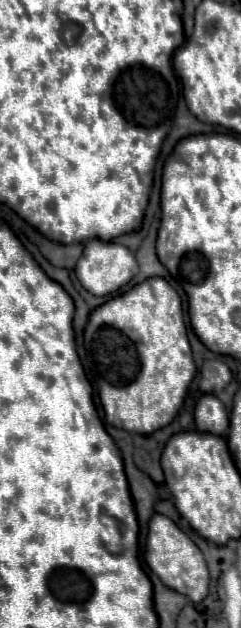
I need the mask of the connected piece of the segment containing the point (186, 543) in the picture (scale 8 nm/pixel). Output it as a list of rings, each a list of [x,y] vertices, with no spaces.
[[[155,513],[149,521],[149,535],[147,535],[147,553],[145,561],[153,573],[173,591],[189,597],[193,603],[201,603],[209,591],[209,571],[203,553],[199,547],[165,515]]]

